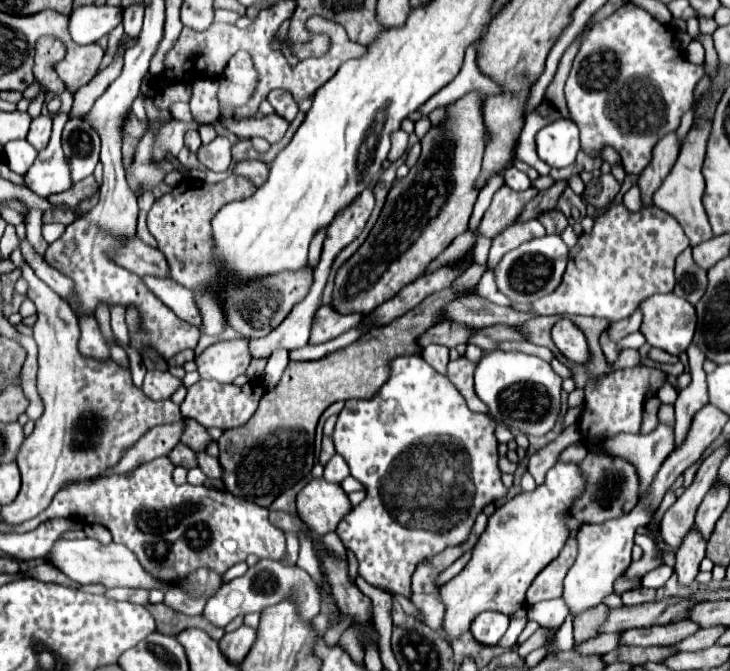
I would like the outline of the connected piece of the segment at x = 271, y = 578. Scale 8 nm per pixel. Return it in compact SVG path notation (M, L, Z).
M258 560L254 566L248 568L248 572L244 576L234 578L228 584L222 586L208 600L202 616L208 618L214 626L224 628L236 616L246 616L246 614L252 614L252 612L260 614L264 608L280 604L284 600L292 600L292 604L298 610L300 620L304 620L304 622L310 622L320 612L320 590L318 590L318 584L302 568L298 568L298 566L284 566L282 562L274 562L274 560Z

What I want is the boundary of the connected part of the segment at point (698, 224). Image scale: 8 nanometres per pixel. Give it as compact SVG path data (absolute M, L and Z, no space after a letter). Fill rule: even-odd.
M702 120L698 124L696 130L690 130L682 142L680 148L680 156L672 168L672 172L668 174L668 178L664 180L664 184L656 190L654 194L654 206L670 212L680 226L684 228L688 240L690 240L690 248L694 248L696 244L710 240L714 234L710 230L704 206L702 206L702 194L704 194L704 176L702 176L702 162L704 162L704 152L706 152L706 140L710 134L710 124L706 120Z

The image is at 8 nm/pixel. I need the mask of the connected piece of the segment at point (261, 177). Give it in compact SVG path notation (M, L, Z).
M244 160L244 162L238 162L234 166L234 172L252 180L256 186L262 186L264 180L268 178L268 164L264 162L258 162L258 160Z

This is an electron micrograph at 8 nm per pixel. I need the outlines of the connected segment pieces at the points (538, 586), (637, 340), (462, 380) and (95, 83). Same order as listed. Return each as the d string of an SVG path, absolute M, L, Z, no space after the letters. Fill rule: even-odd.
M568 538L560 556L556 560L552 560L552 564L548 564L548 568L544 568L544 572L540 572L540 576L536 576L536 580L532 582L532 588L528 588L528 596L526 596L528 606L532 606L540 600L552 600L552 598L560 596L562 580L564 580L566 572L570 570L570 566L574 564L576 552L578 552L576 538Z
M636 332L636 334L630 334L630 336L626 336L624 340L620 340L620 342L618 342L618 350L624 350L624 348L634 348L634 350L638 350L642 344L646 344L646 338L644 338L640 332Z
M460 356L458 360L452 360L448 364L446 376L458 388L458 392L464 396L464 400L472 412L488 412L486 404L474 392L474 370L476 370L476 362L470 362L468 358Z
M136 38L119 47L119 51L111 64L99 72L87 85L81 87L74 95L74 102L69 118L82 117L87 114L95 101L104 93L107 87L121 74L125 51L134 46Z

